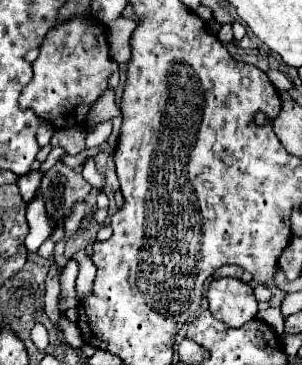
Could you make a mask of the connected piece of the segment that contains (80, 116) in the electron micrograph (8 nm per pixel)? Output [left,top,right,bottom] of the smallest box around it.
[21,16,119,128]

